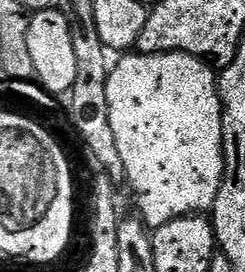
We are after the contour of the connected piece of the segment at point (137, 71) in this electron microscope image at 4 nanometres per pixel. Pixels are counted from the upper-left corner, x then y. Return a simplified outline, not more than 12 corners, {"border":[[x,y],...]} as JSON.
{"border":[[128,52],[110,126],[150,228],[224,183],[218,74]]}

